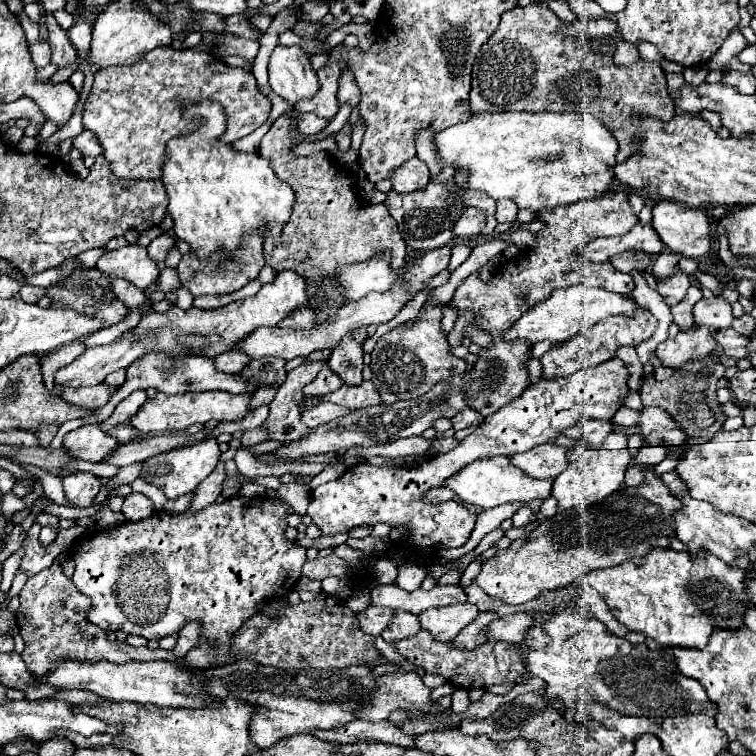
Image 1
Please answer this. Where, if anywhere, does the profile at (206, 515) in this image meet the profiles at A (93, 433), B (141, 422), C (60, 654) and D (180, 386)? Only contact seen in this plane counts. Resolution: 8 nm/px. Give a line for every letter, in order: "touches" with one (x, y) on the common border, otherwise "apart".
A: apart
B: apart
C: touches (90, 606)
D: apart

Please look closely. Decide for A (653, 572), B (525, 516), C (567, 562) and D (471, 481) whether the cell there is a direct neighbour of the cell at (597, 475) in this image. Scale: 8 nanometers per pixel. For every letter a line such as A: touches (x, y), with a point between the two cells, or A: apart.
A: apart
B: apart
C: touches (591, 505)
D: touches (551, 487)

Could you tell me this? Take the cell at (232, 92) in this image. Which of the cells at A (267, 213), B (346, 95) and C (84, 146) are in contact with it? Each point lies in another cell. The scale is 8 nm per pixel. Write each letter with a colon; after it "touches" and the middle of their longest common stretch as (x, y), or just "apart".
A: touches (198, 128)
B: apart
C: touches (97, 138)

